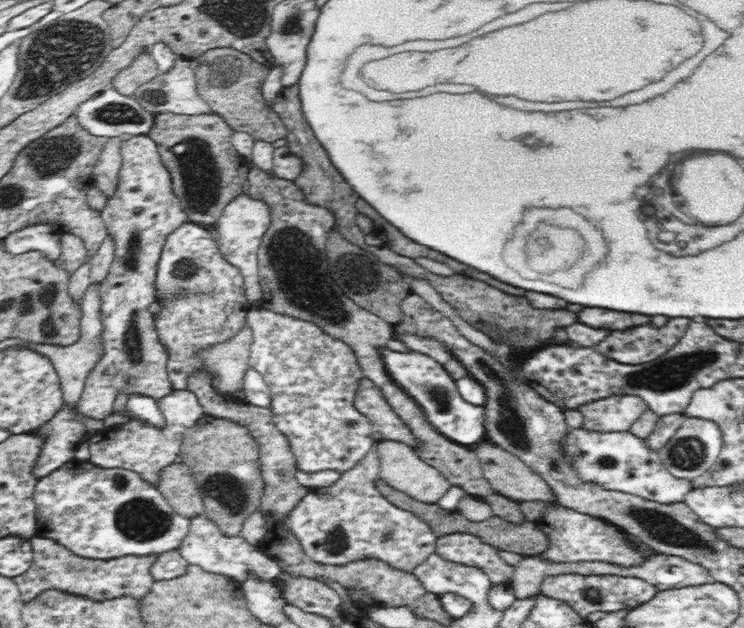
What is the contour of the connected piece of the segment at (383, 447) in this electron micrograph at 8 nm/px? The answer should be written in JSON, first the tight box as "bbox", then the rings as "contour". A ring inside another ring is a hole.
{"bbox":[376,440,452,504],"contour":[[[380,440],[376,442],[376,450],[378,450],[378,460],[382,462],[382,474],[380,480],[390,484],[392,488],[412,496],[418,502],[424,504],[438,504],[440,498],[452,488],[450,480],[446,476],[442,476],[436,468],[428,466],[428,462],[424,462],[412,446],[404,444],[404,442],[394,442],[394,440]]]}

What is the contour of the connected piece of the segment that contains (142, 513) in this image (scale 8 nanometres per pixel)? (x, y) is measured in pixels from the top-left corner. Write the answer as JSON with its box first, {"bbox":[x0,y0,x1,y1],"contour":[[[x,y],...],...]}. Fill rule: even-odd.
{"bbox":[34,460,190,560],"contour":[[[70,460],[54,474],[38,480],[34,490],[38,538],[52,538],[72,554],[96,560],[158,556],[180,550],[190,518],[176,512],[166,496],[132,470],[106,470],[82,460]]]}

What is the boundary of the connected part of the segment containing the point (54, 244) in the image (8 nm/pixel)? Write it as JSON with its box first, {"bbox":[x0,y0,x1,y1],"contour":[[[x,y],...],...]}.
{"bbox":[4,226,62,260],"contour":[[[30,226],[6,236],[4,250],[8,250],[8,254],[14,254],[14,256],[42,252],[46,260],[60,260],[62,240],[56,232],[48,230],[46,226]]]}

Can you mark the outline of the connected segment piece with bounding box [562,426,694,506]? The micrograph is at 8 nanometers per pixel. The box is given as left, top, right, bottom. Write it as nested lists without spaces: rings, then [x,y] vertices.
[[[568,426],[568,432],[562,442],[566,456],[580,472],[578,478],[584,482],[600,484],[606,490],[636,494],[640,498],[668,506],[684,502],[688,492],[694,490],[694,484],[690,480],[676,478],[666,470],[658,450],[650,450],[646,438],[638,438],[632,432],[594,432],[584,426]]]

